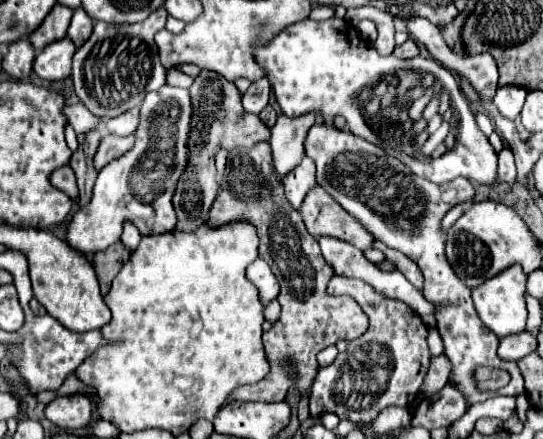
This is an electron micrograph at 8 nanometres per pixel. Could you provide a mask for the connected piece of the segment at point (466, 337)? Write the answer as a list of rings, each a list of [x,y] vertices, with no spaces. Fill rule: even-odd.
[[[325,122],[311,126],[305,140],[305,152],[317,164],[319,186],[323,186],[343,210],[357,218],[379,242],[415,260],[425,276],[425,292],[429,300],[449,300],[449,304],[453,304],[453,308],[441,308],[441,312],[437,312],[437,326],[445,342],[445,354],[453,364],[449,380],[457,382],[457,388],[463,392],[469,404],[485,402],[495,396],[521,394],[525,388],[517,362],[505,362],[497,356],[499,338],[479,320],[473,308],[471,288],[457,278],[445,256],[445,232],[441,230],[441,220],[455,204],[473,200],[475,190],[471,182],[465,178],[455,178],[437,186],[415,176],[403,162],[385,154],[383,148],[351,134],[349,130],[339,130]],[[477,366],[507,370],[511,374],[511,384],[497,392],[479,390],[473,380]]]

